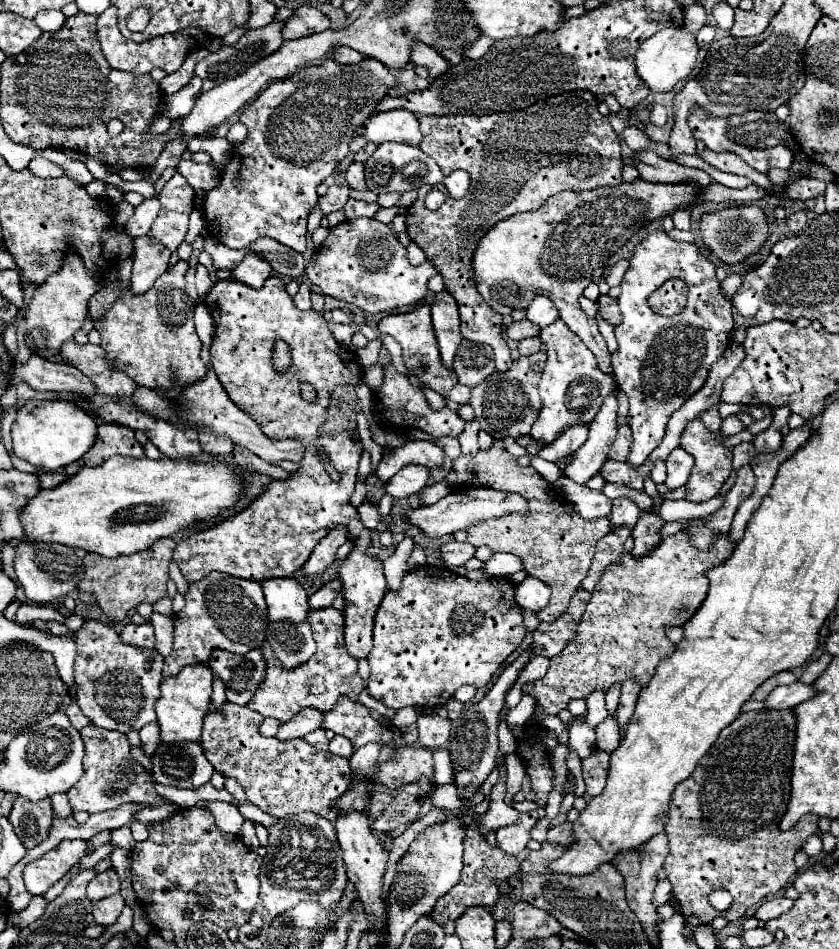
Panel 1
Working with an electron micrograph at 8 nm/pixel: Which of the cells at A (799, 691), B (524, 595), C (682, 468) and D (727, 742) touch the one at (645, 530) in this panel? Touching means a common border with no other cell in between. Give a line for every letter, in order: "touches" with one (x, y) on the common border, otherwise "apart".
A: apart
B: apart
C: apart
D: apart

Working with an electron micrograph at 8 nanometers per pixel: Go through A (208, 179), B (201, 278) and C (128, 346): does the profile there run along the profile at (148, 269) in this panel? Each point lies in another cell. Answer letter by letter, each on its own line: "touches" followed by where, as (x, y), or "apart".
A: apart
B: apart
C: touches (148, 289)

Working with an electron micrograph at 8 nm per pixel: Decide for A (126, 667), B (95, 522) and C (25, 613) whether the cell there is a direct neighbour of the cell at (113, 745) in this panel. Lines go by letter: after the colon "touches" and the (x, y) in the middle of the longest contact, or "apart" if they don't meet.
A: touches (108, 729)
B: apart
C: apart

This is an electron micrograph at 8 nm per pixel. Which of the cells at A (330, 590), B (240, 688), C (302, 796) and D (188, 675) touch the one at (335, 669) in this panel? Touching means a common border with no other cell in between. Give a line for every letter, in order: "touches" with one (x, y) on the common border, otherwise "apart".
A: touches (320, 609)
B: touches (264, 675)
C: touches (255, 711)
D: apart

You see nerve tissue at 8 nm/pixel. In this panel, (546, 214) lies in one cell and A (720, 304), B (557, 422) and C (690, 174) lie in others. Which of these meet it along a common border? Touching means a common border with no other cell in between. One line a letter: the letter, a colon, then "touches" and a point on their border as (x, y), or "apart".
A: touches (610, 364)
B: touches (586, 346)
C: touches (671, 183)

